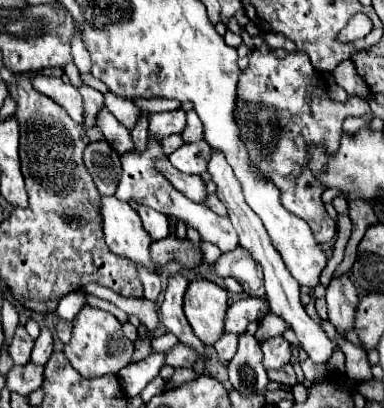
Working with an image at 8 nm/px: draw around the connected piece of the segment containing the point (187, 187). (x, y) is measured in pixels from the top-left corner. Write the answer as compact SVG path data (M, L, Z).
M167 156L161 158L161 162L157 162L157 170L161 170L161 174L165 174L165 178L169 178L169 182L171 182L171 186L175 186L175 190L181 190L181 194L191 198L193 202L203 202L203 198L207 196L205 182L199 176L183 174L177 168L173 168Z

